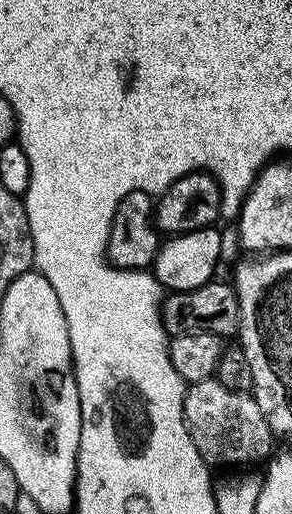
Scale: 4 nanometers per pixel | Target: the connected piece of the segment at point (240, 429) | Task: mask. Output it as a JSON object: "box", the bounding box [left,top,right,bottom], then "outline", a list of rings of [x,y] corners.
{"box":[185,379,275,465],"outline":[[[216,379],[200,381],[189,385],[185,390],[185,426],[189,429],[191,439],[206,465],[253,465],[256,461],[268,462],[275,453],[275,434],[269,429],[263,411],[259,411],[259,403],[249,393],[236,393],[233,389],[223,387]]]}

